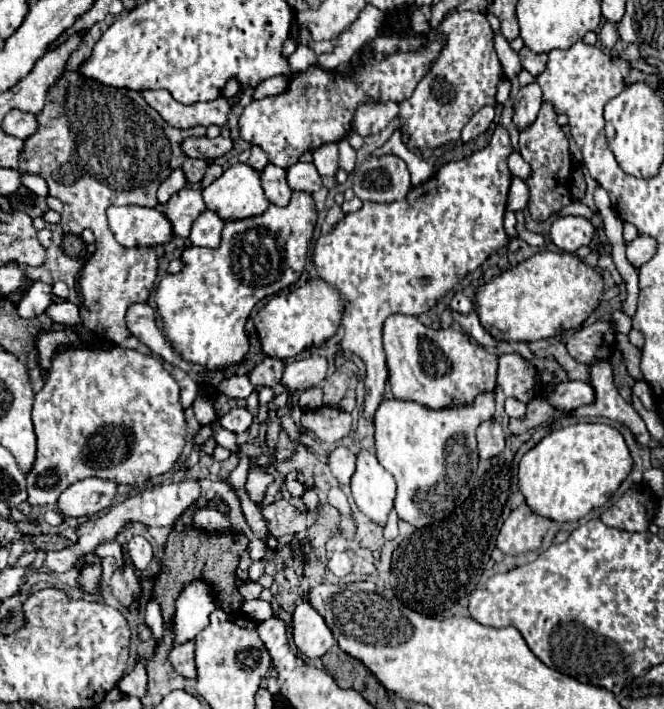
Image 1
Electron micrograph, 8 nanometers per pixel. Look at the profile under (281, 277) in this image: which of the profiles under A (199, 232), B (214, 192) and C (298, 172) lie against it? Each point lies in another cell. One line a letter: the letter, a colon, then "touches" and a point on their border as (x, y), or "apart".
A: touches (212, 247)
B: touches (249, 216)
C: touches (302, 190)

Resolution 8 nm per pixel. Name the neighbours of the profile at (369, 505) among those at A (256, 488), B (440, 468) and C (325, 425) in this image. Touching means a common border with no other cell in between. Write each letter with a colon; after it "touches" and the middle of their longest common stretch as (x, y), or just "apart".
A: apart
B: touches (392, 476)
C: apart

